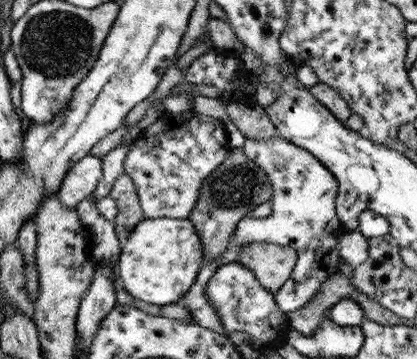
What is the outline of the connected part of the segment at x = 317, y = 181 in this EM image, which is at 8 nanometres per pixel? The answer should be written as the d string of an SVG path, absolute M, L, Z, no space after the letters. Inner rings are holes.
M281 137L269 138L267 140L245 139L243 153L254 161L270 179L273 195L271 195L271 215L264 218L252 218L245 216L237 224L232 239L227 246L227 261L235 262L240 254L243 244L251 242L267 242L281 246L292 247L297 252L297 261L289 279L275 292L274 300L283 311L293 311L305 307L333 274L339 270L339 265L344 263L338 248L338 239L346 233L346 227L341 224L341 220L336 209L336 197L338 196L338 183L335 176L312 154L301 147L293 145L288 140Z

